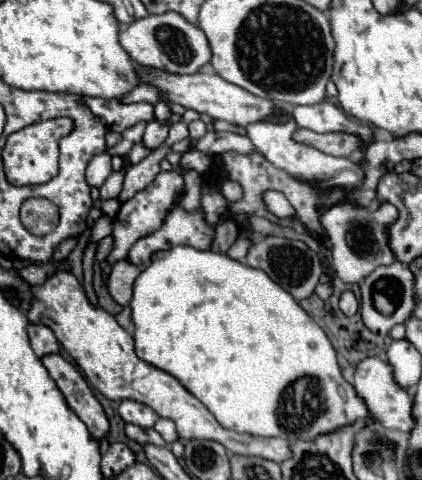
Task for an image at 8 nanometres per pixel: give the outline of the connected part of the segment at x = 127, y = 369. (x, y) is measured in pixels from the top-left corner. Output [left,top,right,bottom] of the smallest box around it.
[27,271,291,463]

